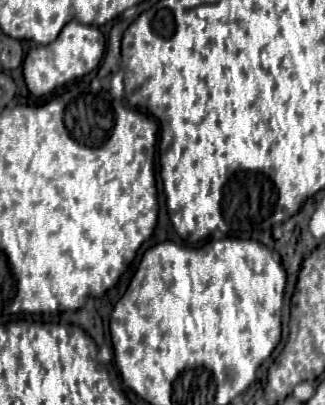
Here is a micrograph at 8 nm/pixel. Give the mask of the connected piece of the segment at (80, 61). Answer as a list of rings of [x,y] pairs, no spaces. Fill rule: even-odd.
[[[71,20],[63,26],[57,40],[49,42],[47,46],[33,46],[27,52],[25,62],[23,62],[25,84],[33,96],[45,96],[51,90],[75,78],[81,78],[89,74],[93,68],[97,68],[103,56],[103,50],[105,50],[105,38],[97,26],[87,26],[87,24],[81,24],[79,20]]]

